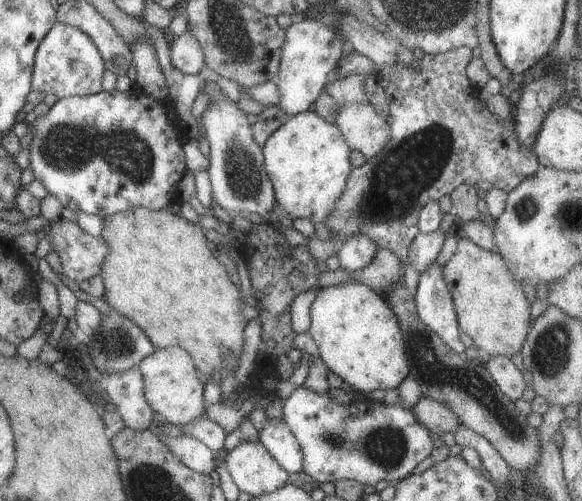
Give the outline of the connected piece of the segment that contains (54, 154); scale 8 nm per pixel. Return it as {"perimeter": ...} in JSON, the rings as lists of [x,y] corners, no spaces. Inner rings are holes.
{"perimeter":[[[103,89],[94,95],[58,100],[46,115],[30,117],[27,120],[34,133],[28,149],[34,179],[40,181],[50,195],[56,196],[64,208],[75,212],[94,213],[101,218],[132,207],[166,209],[168,205],[180,201],[178,183],[187,168],[183,148],[183,137],[187,133],[170,107],[172,103],[156,101],[152,95],[135,89],[128,93]]]}

